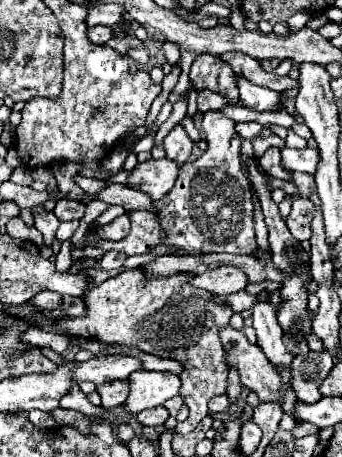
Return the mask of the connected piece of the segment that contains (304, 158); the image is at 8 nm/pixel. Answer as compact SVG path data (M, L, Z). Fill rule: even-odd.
M282 149L282 167L288 171L304 171L314 175L316 167L320 163L320 155L318 149Z

